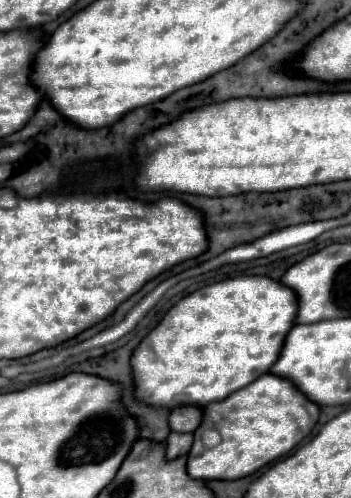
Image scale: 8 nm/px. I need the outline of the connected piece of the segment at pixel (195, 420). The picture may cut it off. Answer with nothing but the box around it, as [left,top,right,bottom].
[170,406,202,432]

